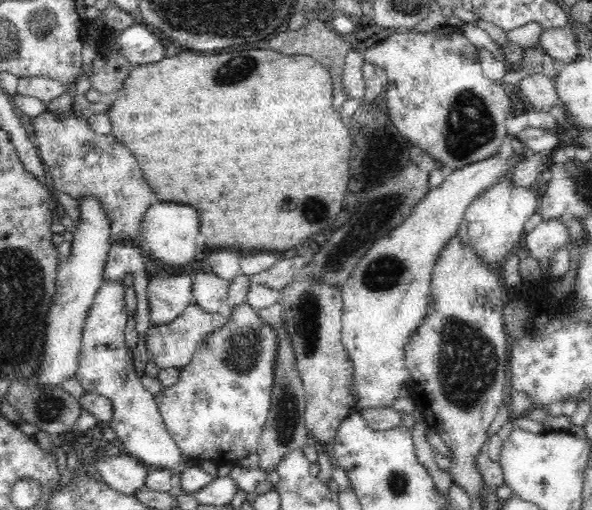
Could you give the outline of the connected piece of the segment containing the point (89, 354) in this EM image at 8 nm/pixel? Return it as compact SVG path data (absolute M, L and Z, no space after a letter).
M112 280L105 282L97 290L93 306L89 307L81 331L79 365L75 378L87 393L99 394L112 401L113 414L110 426L128 455L151 468L172 470L182 462L184 455L165 428L155 395L144 389L141 377L134 369L132 350L126 346L124 339L124 329L129 317L124 289L121 280Z

